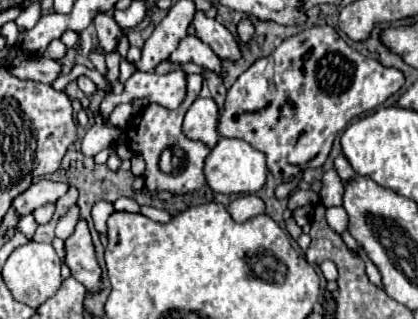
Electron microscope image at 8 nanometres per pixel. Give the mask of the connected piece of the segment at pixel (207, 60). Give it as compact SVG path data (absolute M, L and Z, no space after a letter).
M187 35L185 39L181 39L179 47L175 53L171 53L169 57L171 61L177 61L177 63L195 63L195 65L201 65L213 73L217 73L219 77L223 75L223 65L221 65L221 59L211 51L211 47L207 47L199 37L195 35Z

